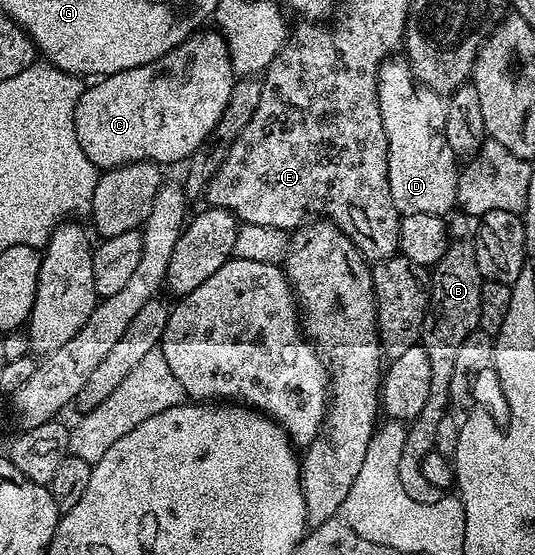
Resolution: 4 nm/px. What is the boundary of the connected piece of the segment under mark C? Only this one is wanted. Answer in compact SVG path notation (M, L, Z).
M200 29L165 53L157 61L133 69L104 75L81 93L75 110L77 141L85 149L85 157L100 169L120 167L126 163L150 161L160 165L187 161L210 131L221 120L225 105L236 83L231 68L229 49L218 30Z

